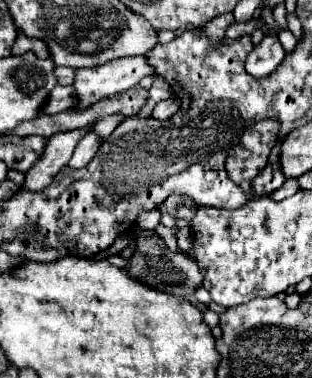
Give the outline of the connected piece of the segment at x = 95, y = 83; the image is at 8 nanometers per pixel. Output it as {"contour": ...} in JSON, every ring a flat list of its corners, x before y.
{"contour":[[122,57,108,65,78,69,74,81,76,95,82,99,78,109,84,109,84,105,92,105,104,97,116,97,146,75,154,75,154,67,146,57]]}

